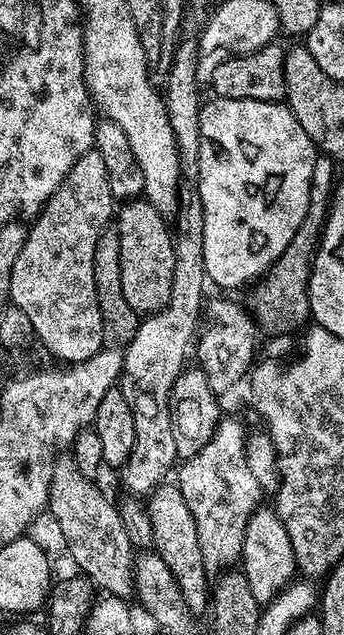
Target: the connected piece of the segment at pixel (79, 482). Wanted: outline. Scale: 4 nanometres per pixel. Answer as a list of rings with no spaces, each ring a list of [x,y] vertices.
[[[75,468],[53,469],[48,482],[48,512],[51,512],[73,562],[85,577],[103,593],[127,599],[134,590],[132,563],[134,547],[129,543],[122,525],[119,507],[93,483],[86,474]]]

